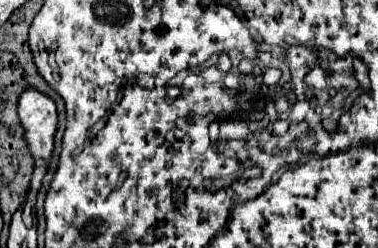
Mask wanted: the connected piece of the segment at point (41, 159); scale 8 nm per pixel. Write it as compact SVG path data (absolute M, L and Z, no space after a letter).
M28 88L18 102L18 114L20 122L26 130L26 142L30 146L30 154L36 162L32 186L28 190L28 204L36 204L38 190L42 186L42 178L48 170L48 162L54 150L54 134L58 128L58 112L52 98L46 94Z

